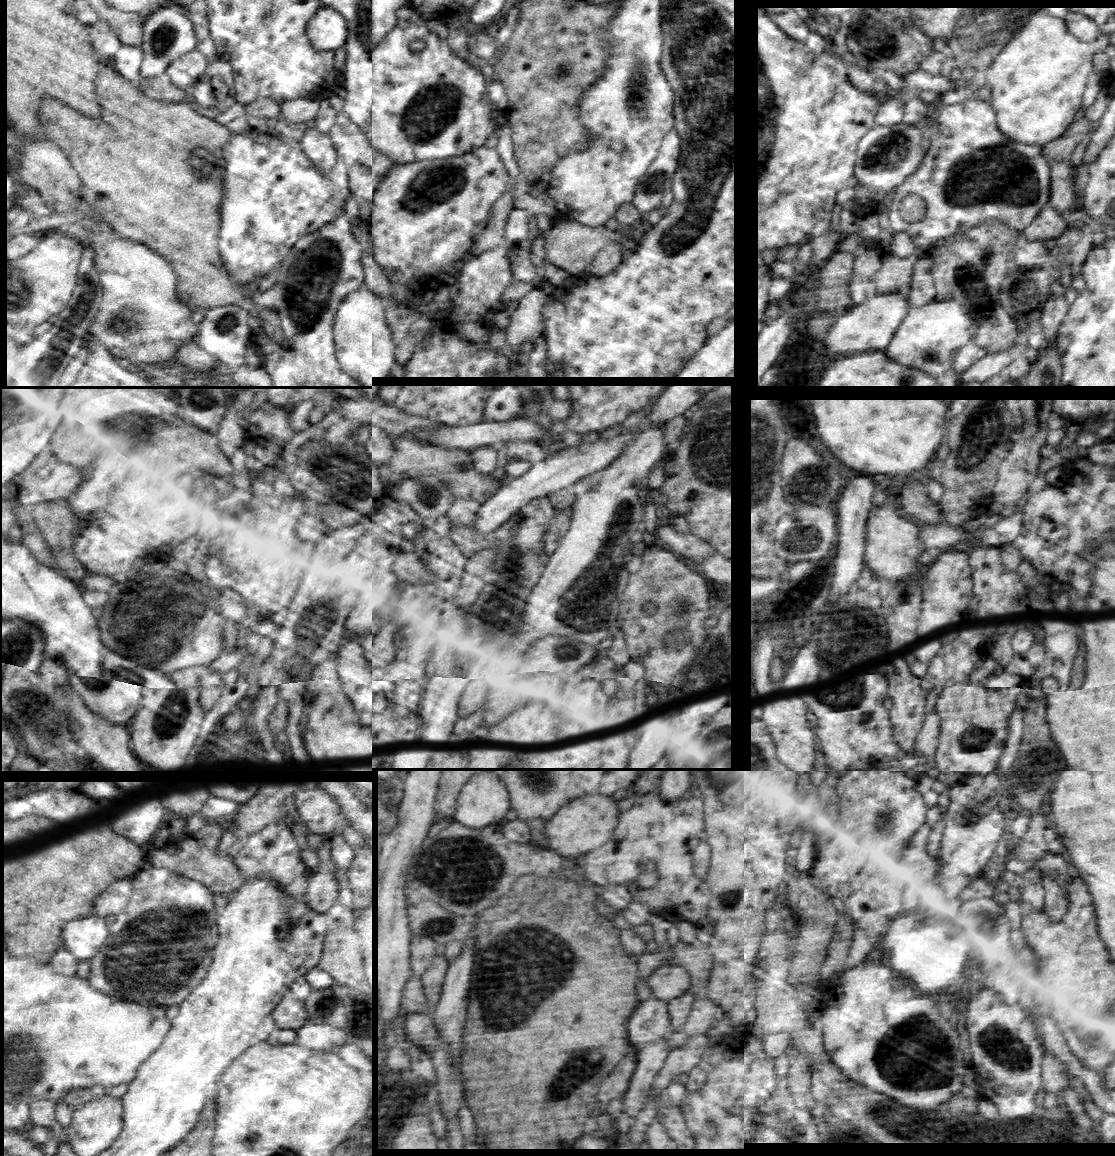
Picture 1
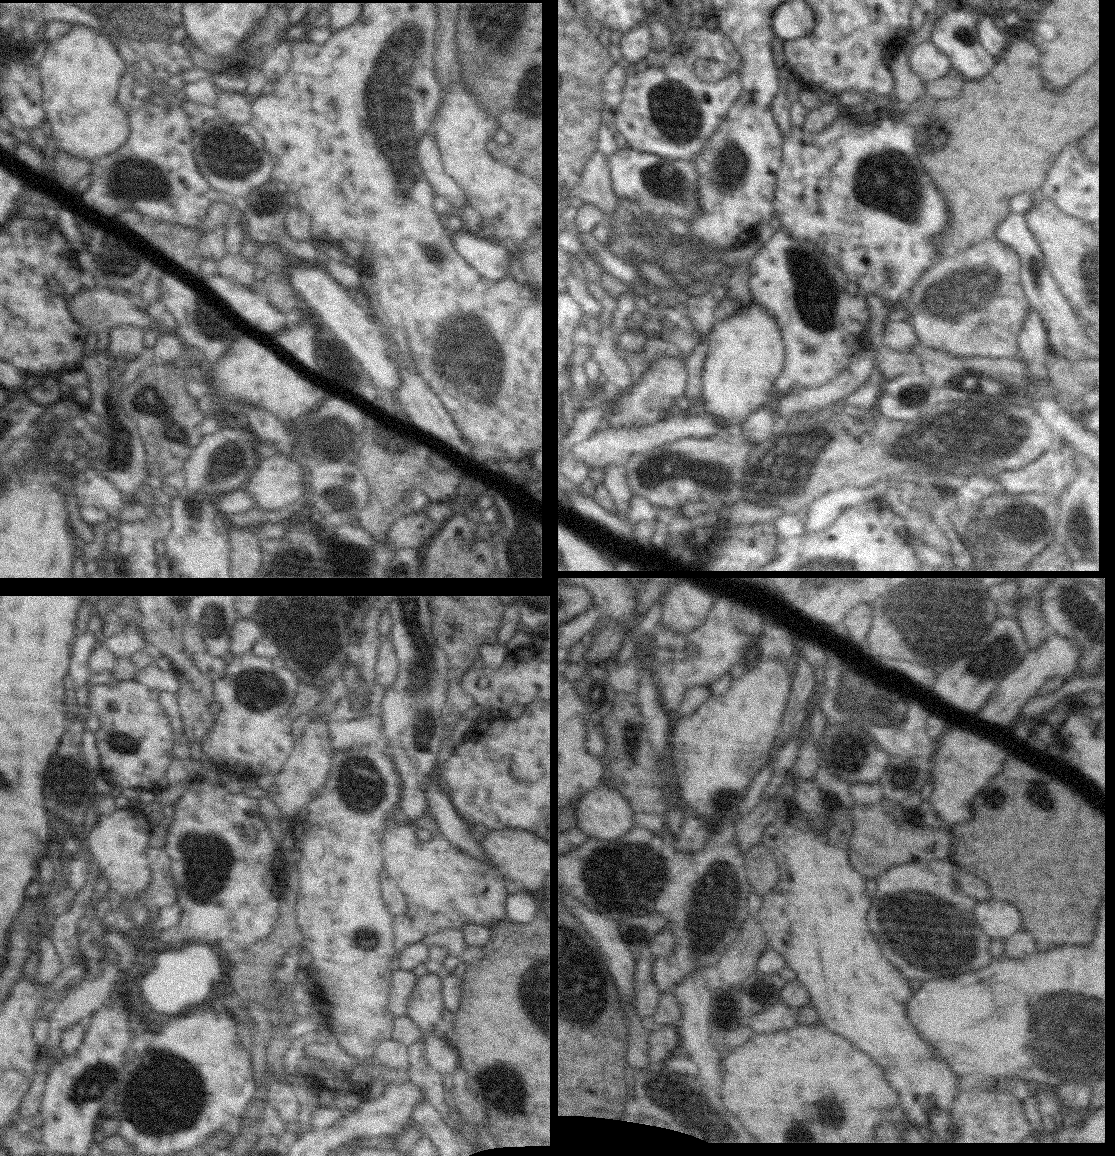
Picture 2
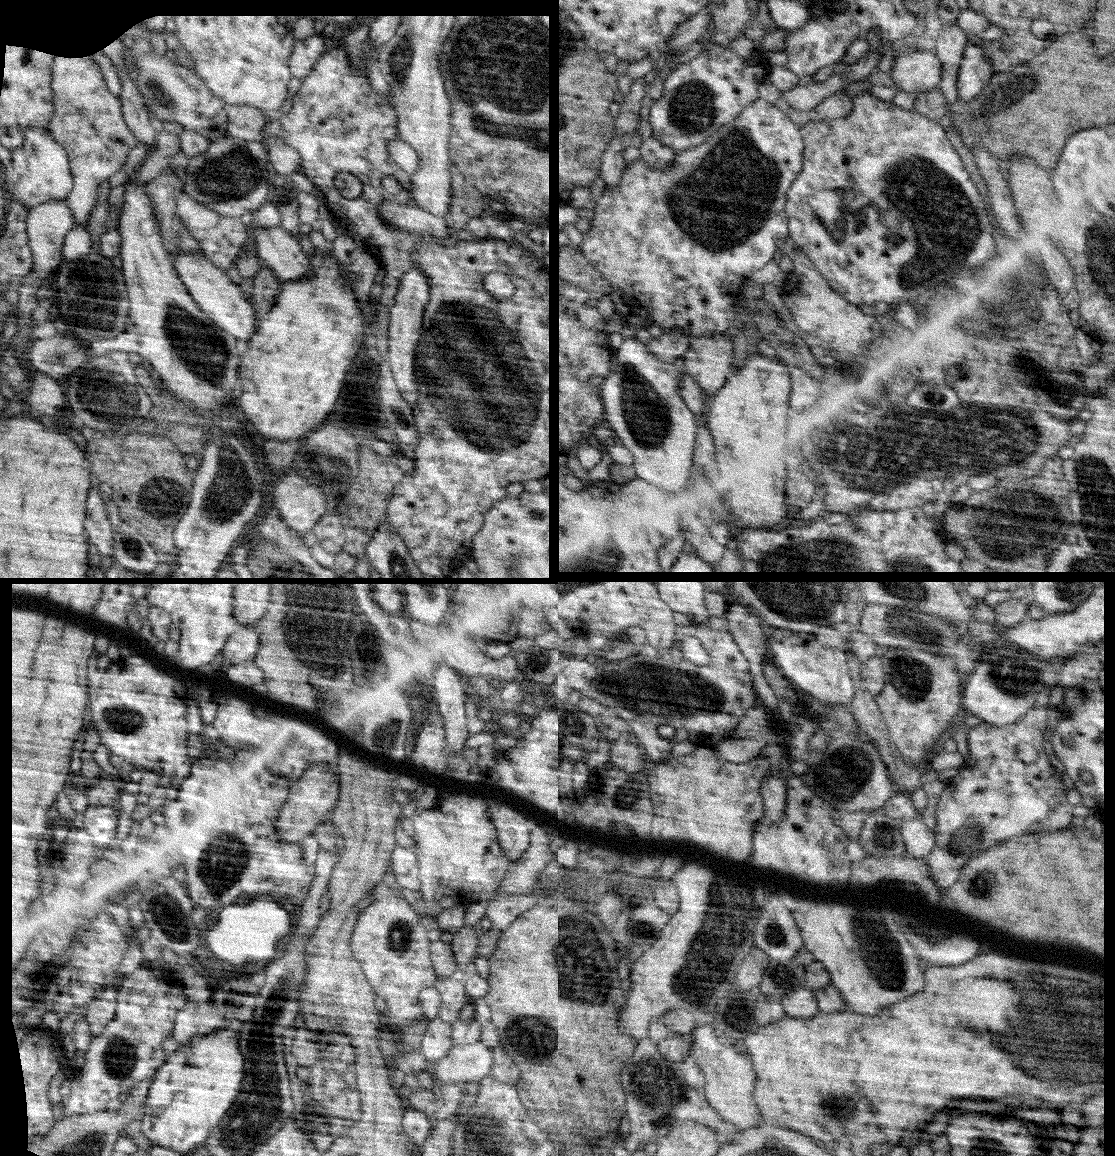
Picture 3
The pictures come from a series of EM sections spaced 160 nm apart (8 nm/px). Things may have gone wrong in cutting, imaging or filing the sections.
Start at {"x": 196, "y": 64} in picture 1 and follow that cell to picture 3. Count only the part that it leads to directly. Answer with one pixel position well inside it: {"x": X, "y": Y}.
{"x": 916, "y": 72}

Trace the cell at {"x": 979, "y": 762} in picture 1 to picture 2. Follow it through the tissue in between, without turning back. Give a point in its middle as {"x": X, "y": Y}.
{"x": 135, "y": 744}

